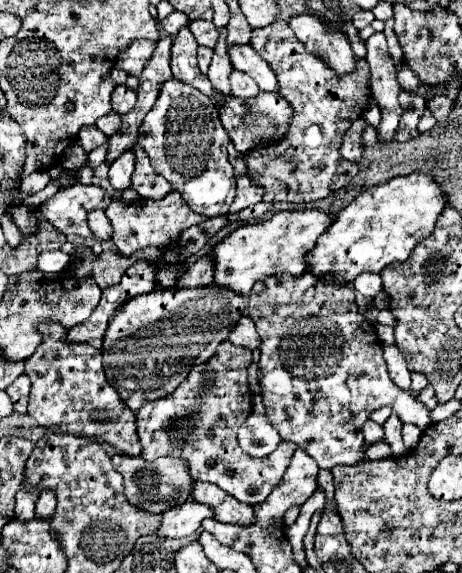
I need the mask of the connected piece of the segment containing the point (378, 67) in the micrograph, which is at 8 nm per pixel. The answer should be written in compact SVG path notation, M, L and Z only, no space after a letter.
M382 32L372 34L366 40L366 48L368 48L366 60L370 66L372 98L382 108L382 122L380 122L378 138L382 142L392 142L398 130L400 116L402 116L402 106L398 102L398 94L402 92L402 88L396 78L396 66L388 54L386 36Z

